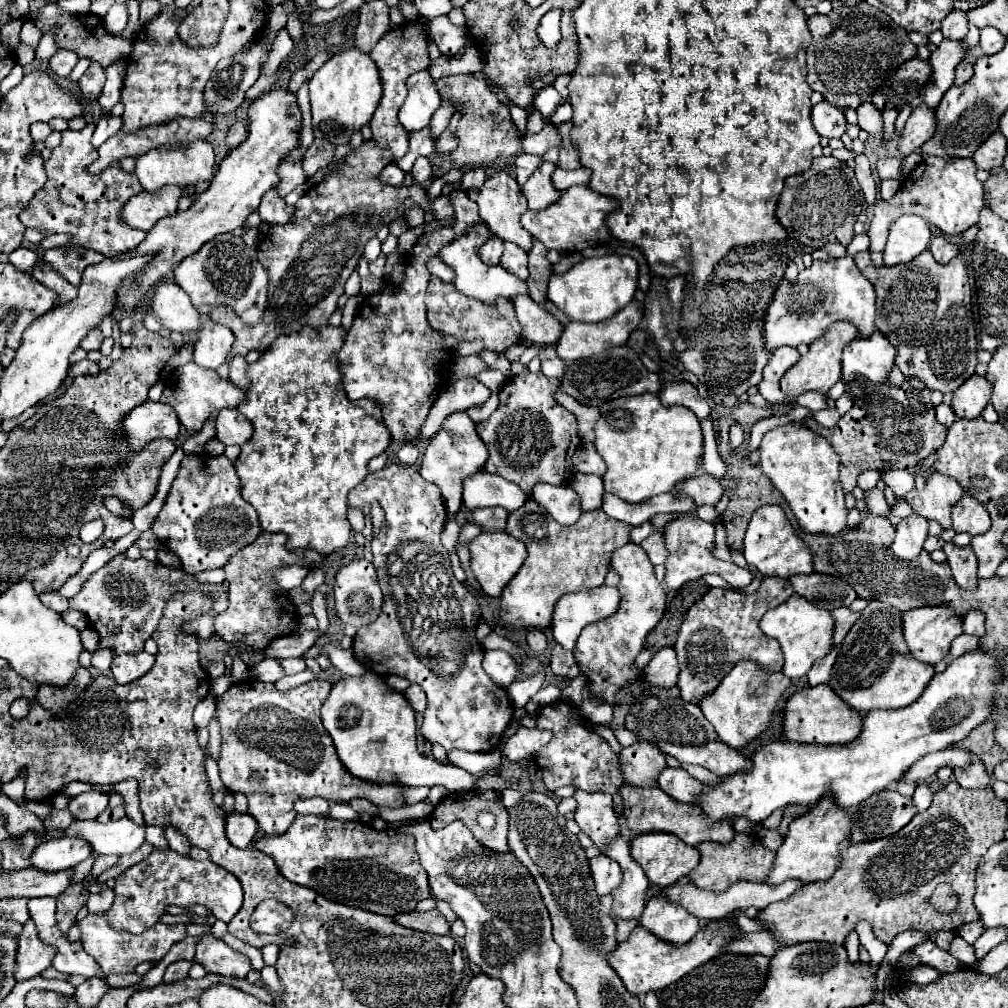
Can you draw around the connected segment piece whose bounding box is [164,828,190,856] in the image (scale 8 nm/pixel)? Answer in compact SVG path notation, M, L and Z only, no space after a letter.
M164 828L164 830L166 830L166 840L168 840L170 848L172 848L174 852L178 852L180 856L188 856L188 854L190 854L188 840L186 840L182 834L178 834L176 830L172 830L172 828Z

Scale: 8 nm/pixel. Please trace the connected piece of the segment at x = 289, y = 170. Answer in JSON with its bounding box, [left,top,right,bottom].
[276,148,306,196]

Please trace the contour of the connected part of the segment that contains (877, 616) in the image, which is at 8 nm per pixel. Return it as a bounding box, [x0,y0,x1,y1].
[830,600,936,712]

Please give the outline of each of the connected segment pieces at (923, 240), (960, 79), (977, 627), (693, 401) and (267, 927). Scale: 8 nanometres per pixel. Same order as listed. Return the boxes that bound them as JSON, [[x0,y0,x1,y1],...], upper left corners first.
[[884,214,932,266],[954,62,974,86],[964,610,984,636],[658,382,710,420],[250,900,294,934]]

